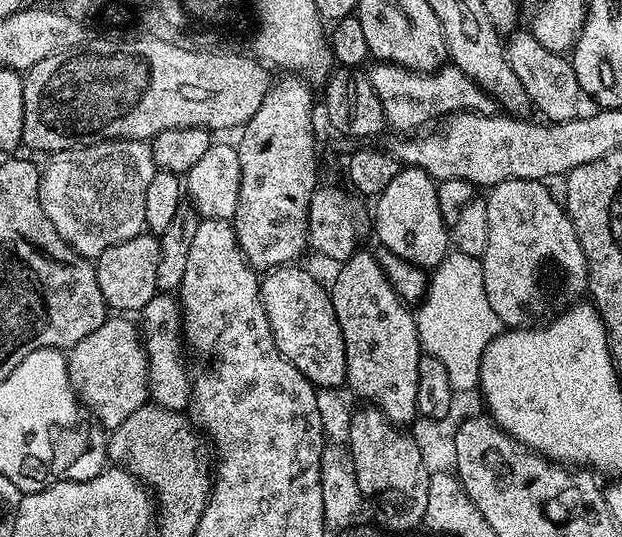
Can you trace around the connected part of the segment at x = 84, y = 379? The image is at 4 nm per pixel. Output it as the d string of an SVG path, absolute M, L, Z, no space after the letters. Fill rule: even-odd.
M106 317L105 323L95 328L91 336L83 336L83 340L72 346L67 354L69 382L78 399L83 403L84 409L109 432L123 424L123 420L127 420L131 412L146 405L151 396L139 326L136 321L128 322L125 318L128 317Z

